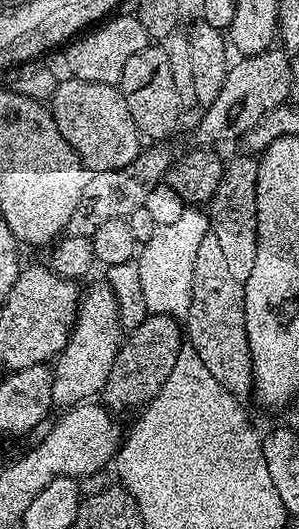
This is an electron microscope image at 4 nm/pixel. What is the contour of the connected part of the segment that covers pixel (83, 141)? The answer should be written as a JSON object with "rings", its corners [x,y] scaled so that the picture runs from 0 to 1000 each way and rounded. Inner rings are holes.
{"rings":[[[227,144],[224,153],[201,151],[187,159],[181,176],[164,185],[164,208],[187,229],[191,246],[251,282],[254,293],[278,312],[304,327],[338,323],[391,323],[391,316],[418,316],[458,301],[472,285],[472,253],[462,240],[445,233],[445,217],[431,217],[431,202],[418,187],[398,178],[381,161],[341,161],[338,157],[298,157],[284,149],[258,149]]]}

